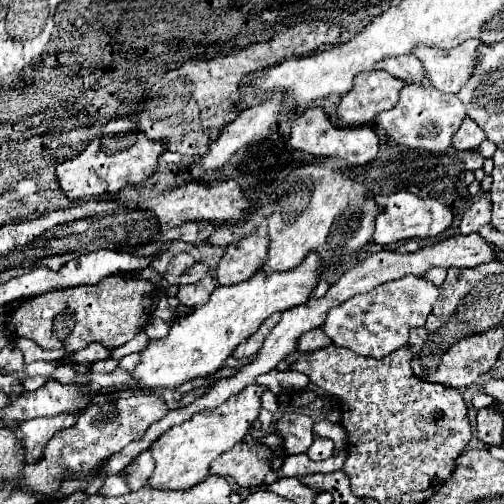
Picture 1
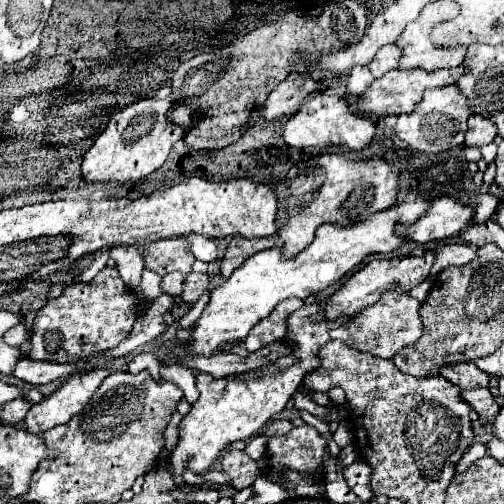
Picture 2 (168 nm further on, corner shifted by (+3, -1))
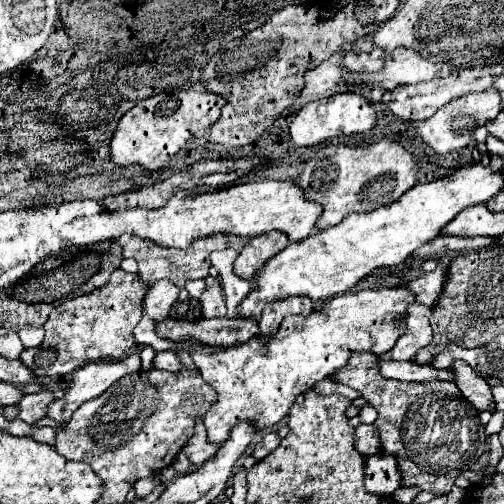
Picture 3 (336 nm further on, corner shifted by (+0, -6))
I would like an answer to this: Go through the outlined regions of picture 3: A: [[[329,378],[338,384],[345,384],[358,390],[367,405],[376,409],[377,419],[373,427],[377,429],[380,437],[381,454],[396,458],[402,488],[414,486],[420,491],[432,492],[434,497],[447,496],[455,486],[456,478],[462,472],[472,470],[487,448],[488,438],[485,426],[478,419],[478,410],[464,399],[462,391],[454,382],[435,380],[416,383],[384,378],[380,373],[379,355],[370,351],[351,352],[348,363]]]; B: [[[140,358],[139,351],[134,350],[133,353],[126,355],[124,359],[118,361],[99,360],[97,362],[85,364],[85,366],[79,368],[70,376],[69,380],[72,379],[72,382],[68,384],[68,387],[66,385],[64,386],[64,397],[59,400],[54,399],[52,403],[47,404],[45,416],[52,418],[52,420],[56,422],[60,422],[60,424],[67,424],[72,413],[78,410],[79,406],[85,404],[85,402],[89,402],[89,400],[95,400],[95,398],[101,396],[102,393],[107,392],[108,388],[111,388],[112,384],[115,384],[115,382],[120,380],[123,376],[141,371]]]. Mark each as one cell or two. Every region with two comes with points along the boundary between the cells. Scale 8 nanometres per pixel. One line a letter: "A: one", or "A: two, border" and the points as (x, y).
A: one
B: one

